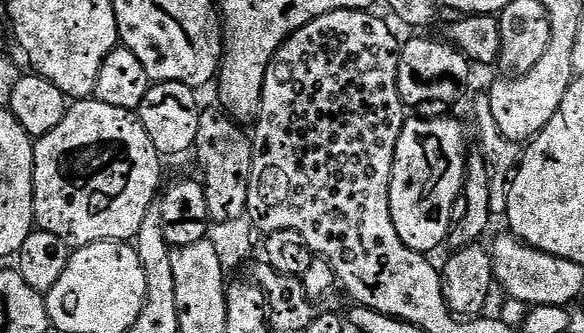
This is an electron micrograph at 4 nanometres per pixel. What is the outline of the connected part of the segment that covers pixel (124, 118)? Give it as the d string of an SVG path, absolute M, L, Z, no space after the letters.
M94 98L74 101L68 107L65 118L61 118L61 126L38 137L34 146L35 223L42 231L57 234L57 238L71 245L72 249L102 240L134 241L141 230L141 222L145 222L145 214L161 192L161 157L135 112L105 106L105 102Z

